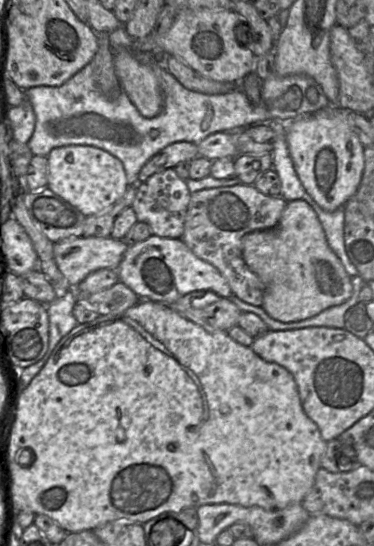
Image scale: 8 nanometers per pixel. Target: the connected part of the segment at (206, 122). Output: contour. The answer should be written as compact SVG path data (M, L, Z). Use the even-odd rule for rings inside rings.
M142 52L133 53L140 63L150 65L159 80L159 84L164 96L164 106L162 111L153 118L142 116L135 105L130 101L124 91L116 98L108 98L101 94L94 85L93 69L91 62L72 76L68 81L59 87L38 86L28 88L24 91L25 98L33 107L35 113L34 132L27 143L34 156L47 157L52 149L68 145L88 145L103 149L119 159L123 166L129 186L138 184L139 172L144 164L154 155L170 144L176 142L190 142L198 145L209 135L223 131L241 131L242 129L257 123L269 123L271 121L281 121L288 123L302 115L307 115L319 111L330 103L325 96L320 85L307 75L289 75L281 76L274 72L270 77L263 80L261 91L262 103L253 106L246 94L240 89L234 89L226 94L209 95L186 89L182 86L172 74L165 68L163 62L155 59L154 53ZM297 86L302 93L301 105L297 110L268 109L266 103L281 97L291 87ZM310 87L318 91L317 101L312 103L307 98L307 92Z

